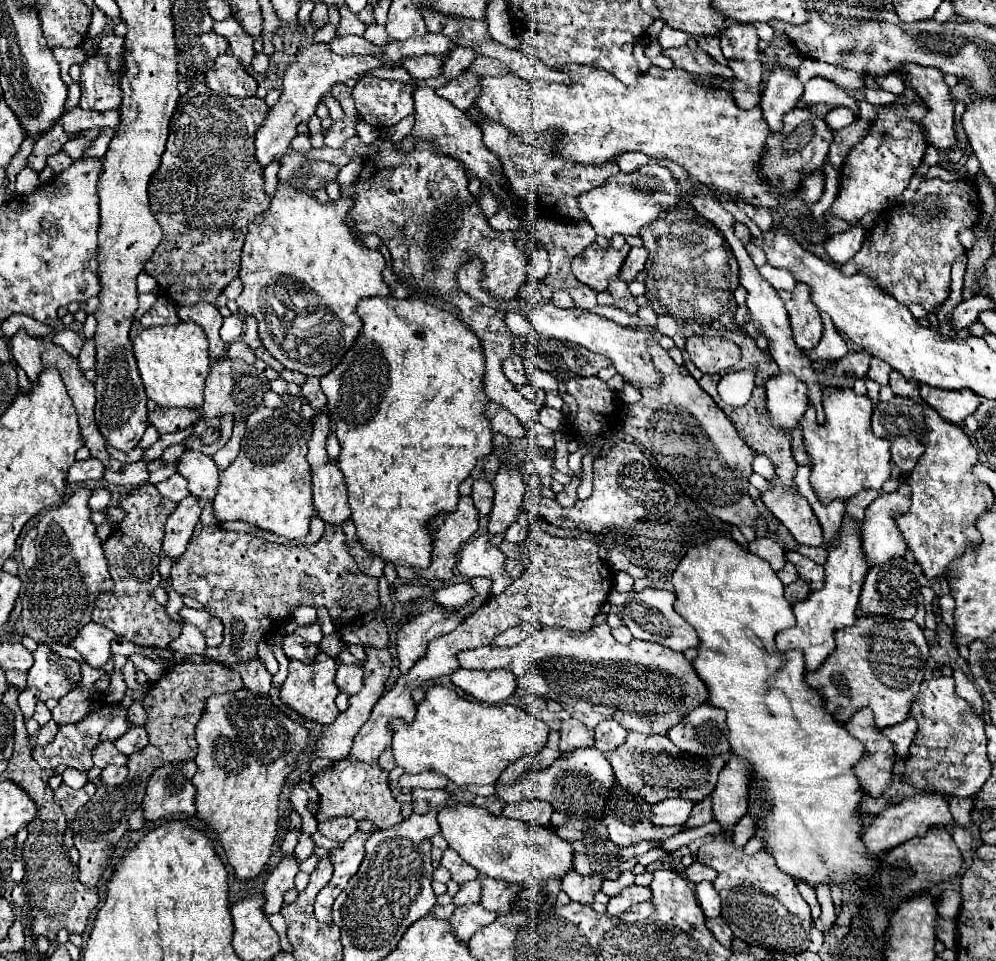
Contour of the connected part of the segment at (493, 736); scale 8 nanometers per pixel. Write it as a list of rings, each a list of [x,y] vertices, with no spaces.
[[[428,686],[422,702],[416,704],[414,722],[392,718],[390,728],[394,732],[392,752],[396,766],[408,774],[436,772],[458,786],[494,784],[512,760],[540,752],[548,738],[548,726],[524,708],[470,702],[446,686]]]

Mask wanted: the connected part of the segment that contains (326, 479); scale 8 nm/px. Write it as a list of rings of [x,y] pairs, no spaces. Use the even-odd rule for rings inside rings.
[[[318,412],[316,418],[312,418],[314,424],[314,432],[312,432],[312,440],[310,440],[310,450],[308,450],[308,464],[312,466],[312,488],[314,488],[314,504],[318,510],[318,516],[324,522],[332,522],[332,524],[342,524],[346,518],[350,518],[350,506],[348,506],[348,490],[346,490],[346,482],[344,482],[344,474],[342,470],[332,462],[332,458],[326,452],[326,442],[328,436],[332,434],[330,430],[330,416],[326,412]]]

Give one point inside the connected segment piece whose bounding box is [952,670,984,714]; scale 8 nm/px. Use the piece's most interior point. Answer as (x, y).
(965, 687)

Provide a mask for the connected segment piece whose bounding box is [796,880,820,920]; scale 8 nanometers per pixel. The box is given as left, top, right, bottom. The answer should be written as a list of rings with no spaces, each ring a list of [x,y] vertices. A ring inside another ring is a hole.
[[[796,880],[796,884],[798,884],[798,890],[800,890],[802,898],[810,904],[810,908],[812,908],[812,918],[816,920],[816,918],[820,916],[820,904],[818,904],[818,898],[816,898],[814,888],[812,888],[808,882],[804,882],[804,880]]]

